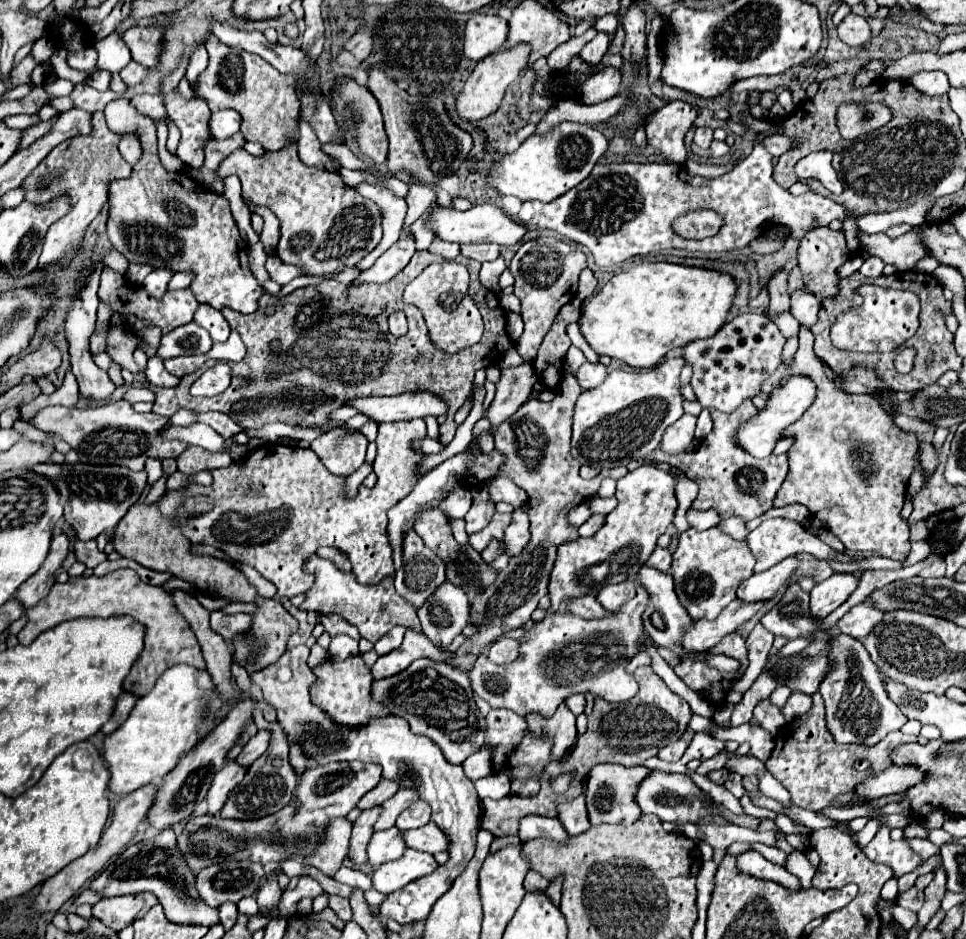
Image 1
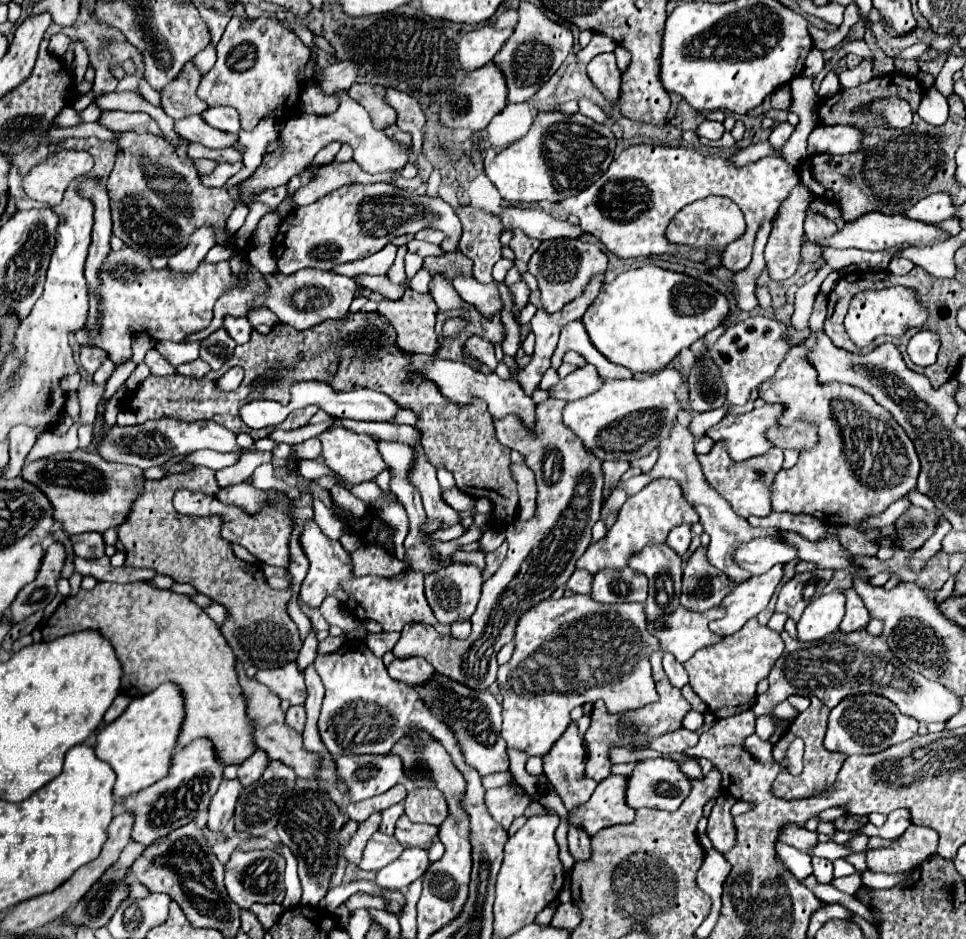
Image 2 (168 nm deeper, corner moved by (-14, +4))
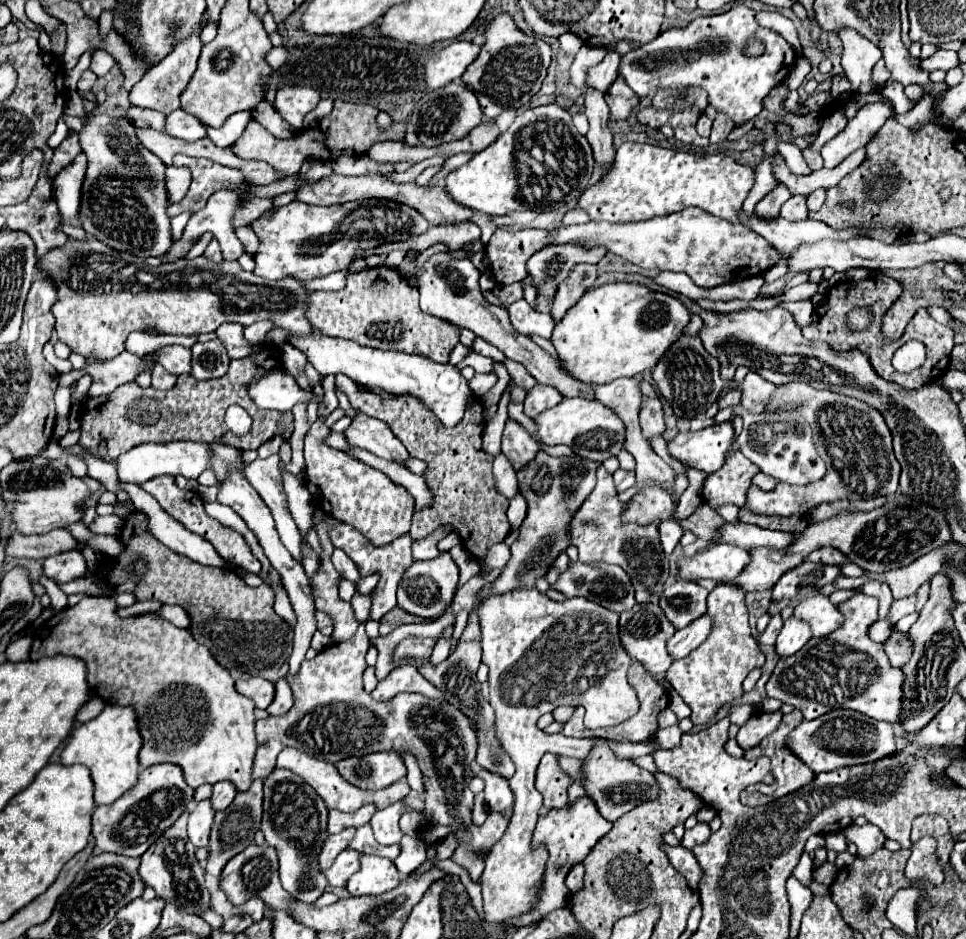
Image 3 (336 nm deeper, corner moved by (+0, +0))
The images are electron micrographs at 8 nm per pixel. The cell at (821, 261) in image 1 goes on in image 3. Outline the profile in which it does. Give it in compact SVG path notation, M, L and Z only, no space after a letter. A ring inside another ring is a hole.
M791 196L781 206L781 216L787 220L805 220L807 218L806 196Z

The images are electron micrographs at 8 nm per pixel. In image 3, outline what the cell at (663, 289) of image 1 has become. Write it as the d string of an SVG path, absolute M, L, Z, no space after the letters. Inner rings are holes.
M605 284L583 294L555 324L551 342L565 372L585 384L609 384L617 378L633 378L653 368L669 344L683 334L689 322L687 308L673 296L649 292L639 284Z

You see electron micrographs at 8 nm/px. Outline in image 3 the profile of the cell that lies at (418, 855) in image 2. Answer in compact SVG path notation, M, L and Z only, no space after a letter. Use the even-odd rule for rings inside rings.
M361 856L359 864L361 868L345 884L351 896L377 896L401 882L401 874L389 858Z

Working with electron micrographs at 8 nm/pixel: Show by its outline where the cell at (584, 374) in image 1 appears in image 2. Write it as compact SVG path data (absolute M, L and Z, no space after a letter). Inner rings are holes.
M585 364L583 368L577 368L567 378L559 380L559 384L555 384L549 392L553 398L573 402L573 400L579 400L579 398L585 398L585 396L597 392L603 386L603 382L605 380L599 376L595 366Z

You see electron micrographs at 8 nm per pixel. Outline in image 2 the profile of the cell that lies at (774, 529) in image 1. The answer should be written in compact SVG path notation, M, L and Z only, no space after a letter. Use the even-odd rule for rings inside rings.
M779 534L753 538L735 550L735 560L751 574L765 574L775 564L787 564L797 558L797 548L787 544Z

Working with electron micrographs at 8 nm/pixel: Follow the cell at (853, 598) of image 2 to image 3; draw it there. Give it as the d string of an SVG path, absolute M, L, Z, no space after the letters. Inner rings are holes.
M819 594L801 600L795 606L793 616L805 620L811 626L815 638L829 636L829 632L841 626L841 612L837 612L837 606L833 606L827 596L819 596Z

